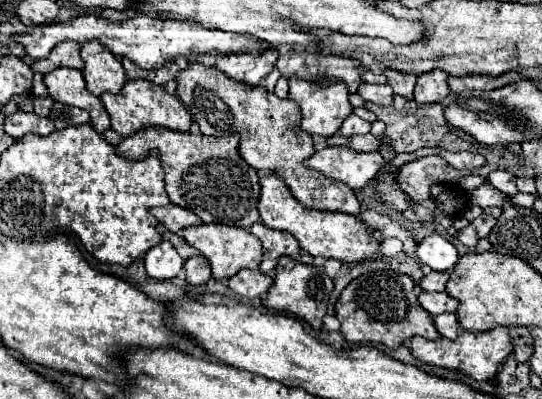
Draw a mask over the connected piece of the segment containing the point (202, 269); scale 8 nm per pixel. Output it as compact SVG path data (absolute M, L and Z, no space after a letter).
M203 256L189 258L189 260L185 262L185 272L187 272L187 282L189 282L191 286L205 284L205 282L211 278L209 262L207 262Z

